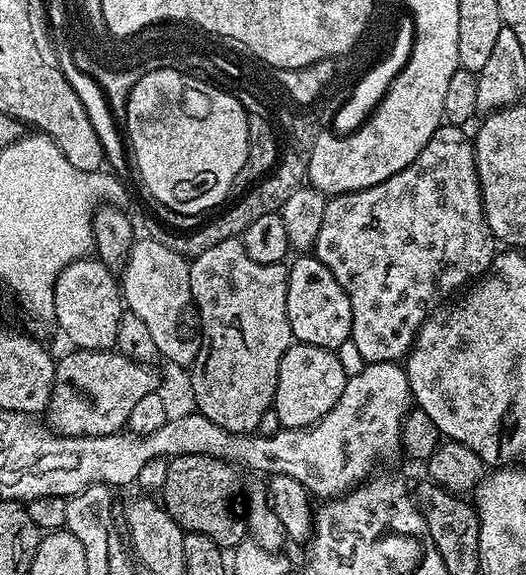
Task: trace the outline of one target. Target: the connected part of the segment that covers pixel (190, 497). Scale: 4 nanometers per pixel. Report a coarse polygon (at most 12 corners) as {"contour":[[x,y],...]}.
{"contour":[[206,455],[169,460],[162,504],[185,533],[245,540],[236,473]]}

